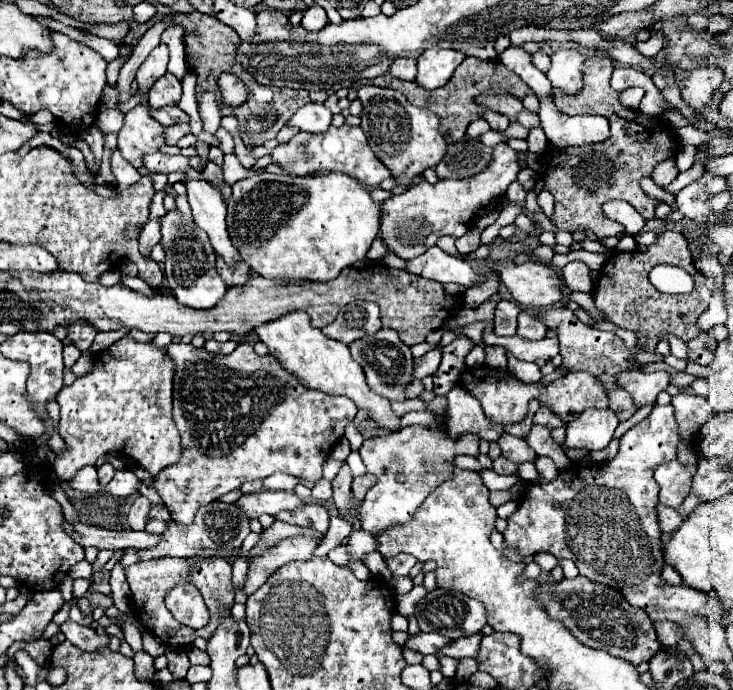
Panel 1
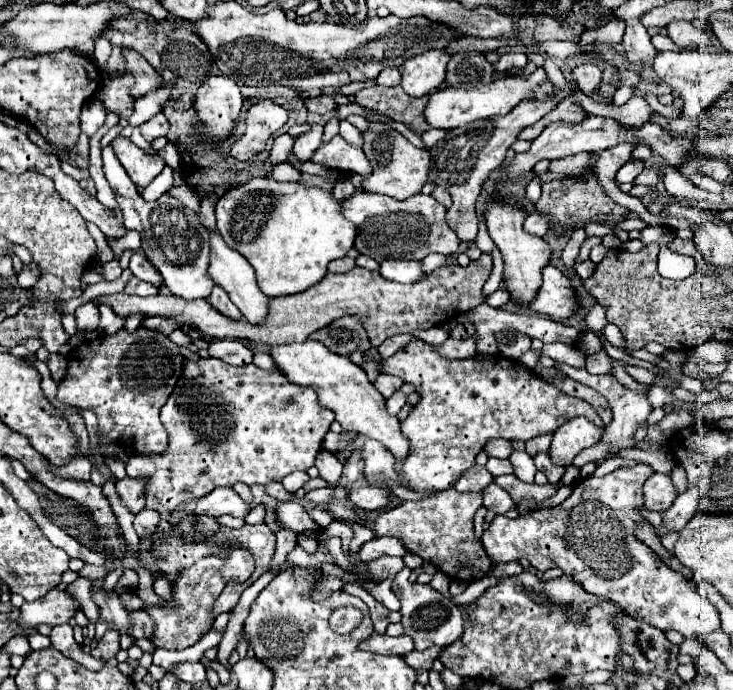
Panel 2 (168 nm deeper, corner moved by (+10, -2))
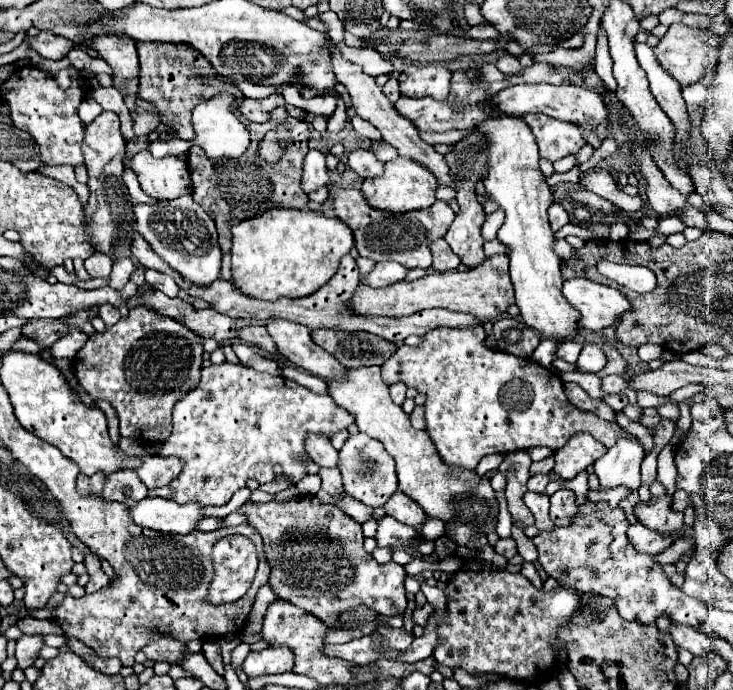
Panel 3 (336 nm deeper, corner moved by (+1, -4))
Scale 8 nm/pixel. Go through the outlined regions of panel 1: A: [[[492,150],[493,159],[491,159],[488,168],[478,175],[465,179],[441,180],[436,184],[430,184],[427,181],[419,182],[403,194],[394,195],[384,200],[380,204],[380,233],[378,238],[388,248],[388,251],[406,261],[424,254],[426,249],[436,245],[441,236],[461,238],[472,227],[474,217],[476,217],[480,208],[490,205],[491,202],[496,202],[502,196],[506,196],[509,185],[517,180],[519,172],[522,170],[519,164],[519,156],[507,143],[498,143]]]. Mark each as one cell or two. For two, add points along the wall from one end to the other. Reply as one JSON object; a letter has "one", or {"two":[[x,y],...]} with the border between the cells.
{"A":"one"}

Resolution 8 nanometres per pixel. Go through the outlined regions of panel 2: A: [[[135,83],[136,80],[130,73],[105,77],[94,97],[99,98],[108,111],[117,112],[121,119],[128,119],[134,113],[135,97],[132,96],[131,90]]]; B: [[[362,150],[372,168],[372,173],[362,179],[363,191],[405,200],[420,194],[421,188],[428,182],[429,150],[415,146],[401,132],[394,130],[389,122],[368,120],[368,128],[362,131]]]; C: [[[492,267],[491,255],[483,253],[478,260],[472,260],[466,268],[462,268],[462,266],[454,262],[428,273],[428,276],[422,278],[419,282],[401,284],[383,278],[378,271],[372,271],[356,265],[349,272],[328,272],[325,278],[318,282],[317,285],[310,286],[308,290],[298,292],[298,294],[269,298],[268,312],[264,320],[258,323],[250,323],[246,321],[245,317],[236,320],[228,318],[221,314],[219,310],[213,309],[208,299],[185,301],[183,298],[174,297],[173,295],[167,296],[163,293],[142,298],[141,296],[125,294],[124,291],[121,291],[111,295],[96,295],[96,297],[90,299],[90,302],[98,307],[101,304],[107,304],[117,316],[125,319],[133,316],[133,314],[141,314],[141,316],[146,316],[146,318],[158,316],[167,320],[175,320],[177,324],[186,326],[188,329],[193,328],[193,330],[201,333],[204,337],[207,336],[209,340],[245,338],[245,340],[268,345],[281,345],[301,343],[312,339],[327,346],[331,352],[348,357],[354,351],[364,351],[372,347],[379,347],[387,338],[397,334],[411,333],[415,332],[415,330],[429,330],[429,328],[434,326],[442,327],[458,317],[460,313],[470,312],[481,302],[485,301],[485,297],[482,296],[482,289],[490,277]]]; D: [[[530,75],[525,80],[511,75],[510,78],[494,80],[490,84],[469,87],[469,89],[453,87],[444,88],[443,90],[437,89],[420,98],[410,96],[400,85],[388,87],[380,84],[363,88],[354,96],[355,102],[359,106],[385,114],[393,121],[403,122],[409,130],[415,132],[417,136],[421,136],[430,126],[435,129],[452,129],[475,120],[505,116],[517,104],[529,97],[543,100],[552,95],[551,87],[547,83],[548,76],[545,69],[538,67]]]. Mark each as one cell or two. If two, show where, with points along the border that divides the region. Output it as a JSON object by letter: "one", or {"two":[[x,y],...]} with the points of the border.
{"A":"one","B":"one","C":{"two":[[308,338],[313,331],[327,325],[342,315],[355,314],[360,319],[372,346]]},"D":{"two":[[428,95],[423,115],[430,125]]}}

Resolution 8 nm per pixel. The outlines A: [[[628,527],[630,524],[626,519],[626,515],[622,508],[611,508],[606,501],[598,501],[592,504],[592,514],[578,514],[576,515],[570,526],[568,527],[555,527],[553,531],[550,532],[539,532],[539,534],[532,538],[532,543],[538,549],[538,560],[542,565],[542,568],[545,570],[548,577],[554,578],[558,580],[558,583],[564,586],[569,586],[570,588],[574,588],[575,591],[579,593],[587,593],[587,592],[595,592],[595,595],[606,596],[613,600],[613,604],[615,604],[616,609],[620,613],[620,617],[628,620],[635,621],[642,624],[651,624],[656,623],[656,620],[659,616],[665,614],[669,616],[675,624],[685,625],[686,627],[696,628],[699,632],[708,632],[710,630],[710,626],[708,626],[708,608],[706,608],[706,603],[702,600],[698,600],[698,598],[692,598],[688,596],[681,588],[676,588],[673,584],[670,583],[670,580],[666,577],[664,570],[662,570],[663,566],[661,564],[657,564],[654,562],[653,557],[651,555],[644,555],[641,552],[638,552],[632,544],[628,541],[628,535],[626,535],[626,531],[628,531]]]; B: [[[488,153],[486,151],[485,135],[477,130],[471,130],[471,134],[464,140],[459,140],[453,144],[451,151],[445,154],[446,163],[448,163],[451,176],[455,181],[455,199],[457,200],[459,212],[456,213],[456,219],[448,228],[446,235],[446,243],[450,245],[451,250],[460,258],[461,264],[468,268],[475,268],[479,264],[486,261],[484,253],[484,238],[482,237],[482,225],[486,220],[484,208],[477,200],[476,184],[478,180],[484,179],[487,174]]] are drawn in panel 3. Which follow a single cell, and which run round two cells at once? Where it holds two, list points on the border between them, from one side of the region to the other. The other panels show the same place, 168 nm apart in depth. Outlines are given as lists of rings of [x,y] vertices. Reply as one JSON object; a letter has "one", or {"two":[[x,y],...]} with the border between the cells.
{"A":"one","B":"one"}

